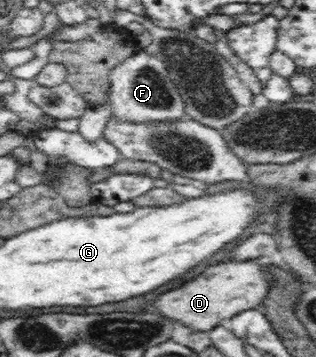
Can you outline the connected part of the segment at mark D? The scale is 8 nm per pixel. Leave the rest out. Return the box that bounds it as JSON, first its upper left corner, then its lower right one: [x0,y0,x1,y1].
[154,259,269,331]

